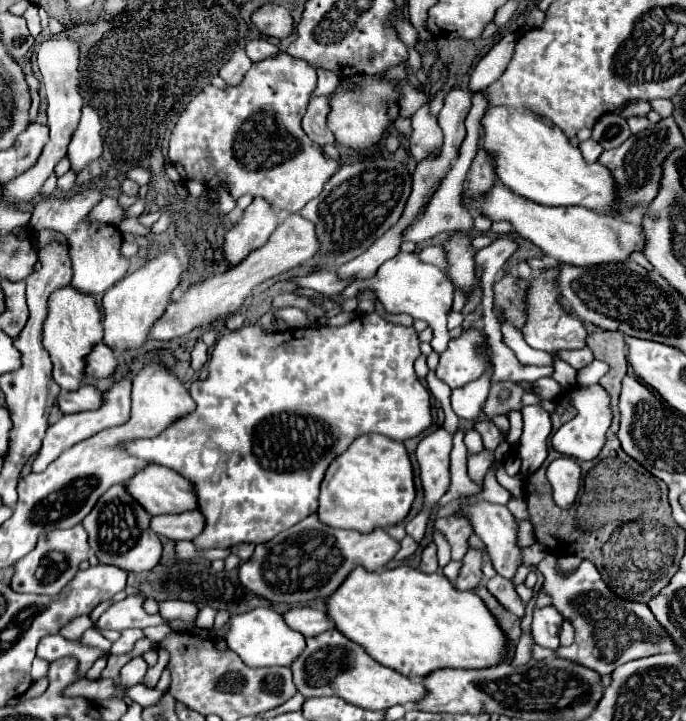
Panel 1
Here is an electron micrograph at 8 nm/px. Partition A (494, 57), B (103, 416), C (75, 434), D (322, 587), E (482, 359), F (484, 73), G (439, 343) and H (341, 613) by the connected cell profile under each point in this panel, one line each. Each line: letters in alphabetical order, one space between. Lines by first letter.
A F
B C
D
E
G
H

